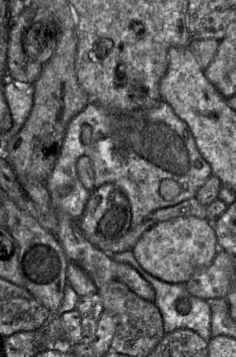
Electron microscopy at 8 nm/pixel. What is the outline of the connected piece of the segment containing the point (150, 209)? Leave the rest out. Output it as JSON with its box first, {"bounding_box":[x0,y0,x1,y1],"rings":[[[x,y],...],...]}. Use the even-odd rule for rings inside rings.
{"bounding_box":[44,101,212,227],"rings":[[[90,101],[69,122],[58,159],[44,184],[50,193],[53,209],[66,213],[74,220],[79,220],[83,215],[86,204],[92,194],[91,191],[83,186],[78,176],[77,162],[82,156],[90,158],[94,172],[95,189],[105,183],[112,183],[126,195],[131,207],[131,227],[141,224],[158,209],[173,207],[183,201],[194,198],[197,191],[212,175],[211,166],[200,154],[188,125],[164,101],[149,109],[139,109],[126,113],[110,111],[96,102]],[[163,180],[173,180],[178,183],[180,192],[175,198],[166,200],[162,197],[160,185]],[[61,186],[69,187],[69,193],[61,196],[58,193]]]}

